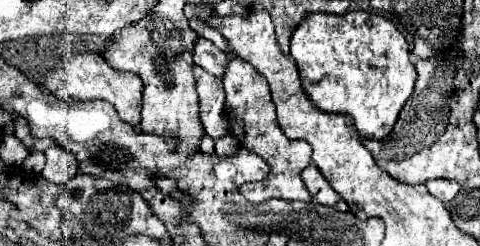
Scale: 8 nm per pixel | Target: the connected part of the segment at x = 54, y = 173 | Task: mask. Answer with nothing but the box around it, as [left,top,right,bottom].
[42,144,78,184]

